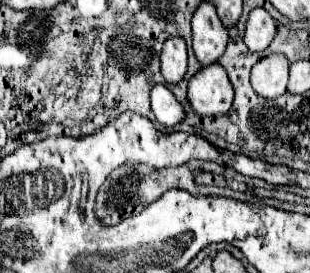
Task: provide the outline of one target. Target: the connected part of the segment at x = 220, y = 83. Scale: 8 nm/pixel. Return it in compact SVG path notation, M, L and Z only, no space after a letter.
M219 64L201 68L189 82L189 102L201 116L219 116L233 104L233 86Z

